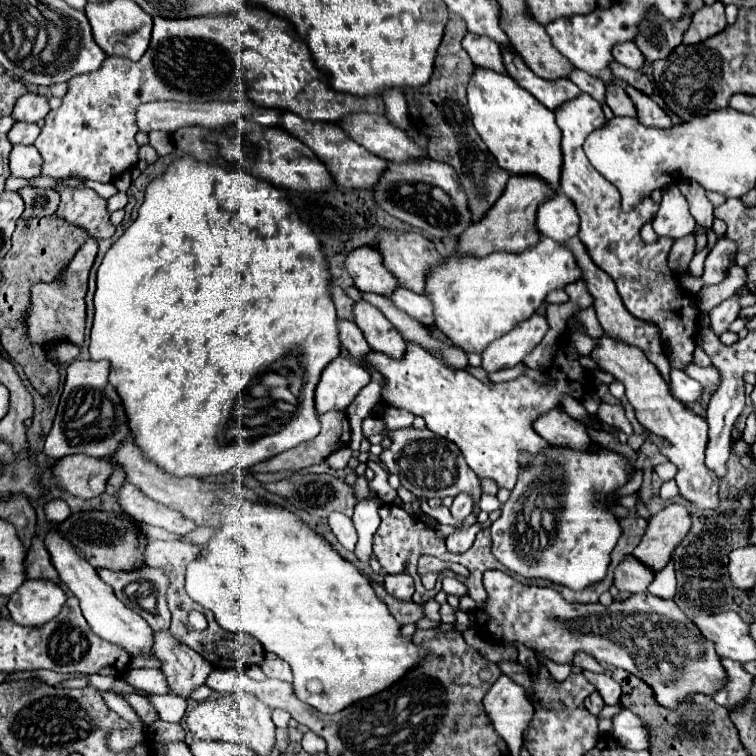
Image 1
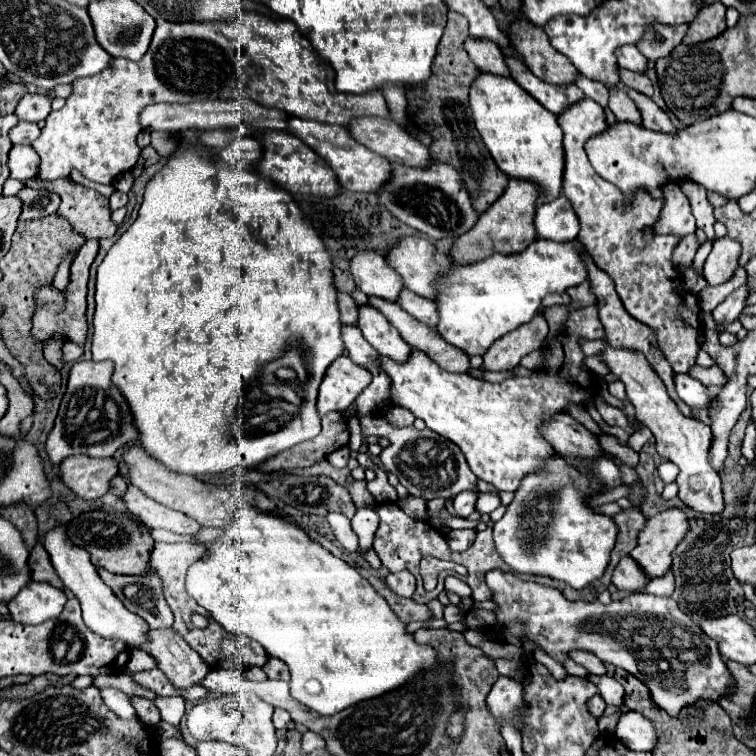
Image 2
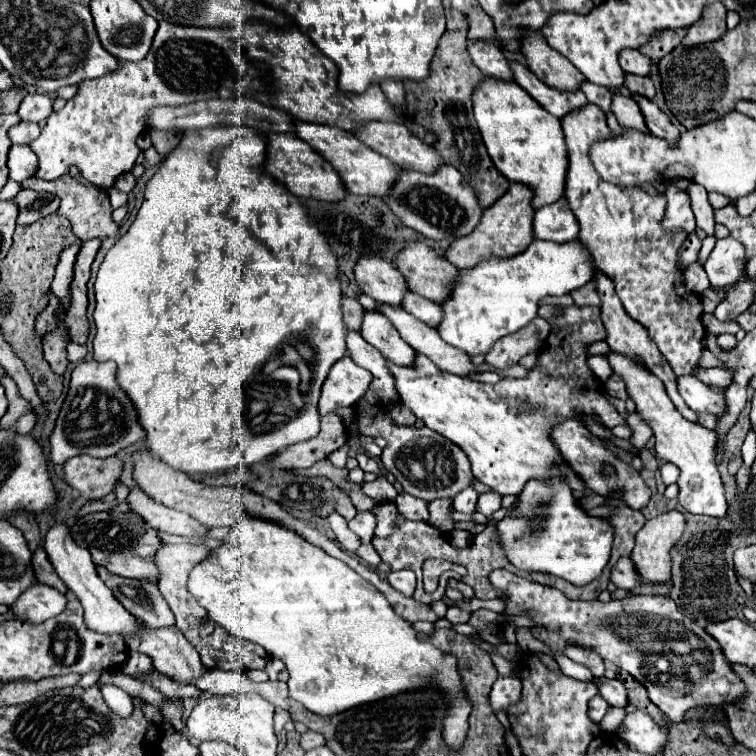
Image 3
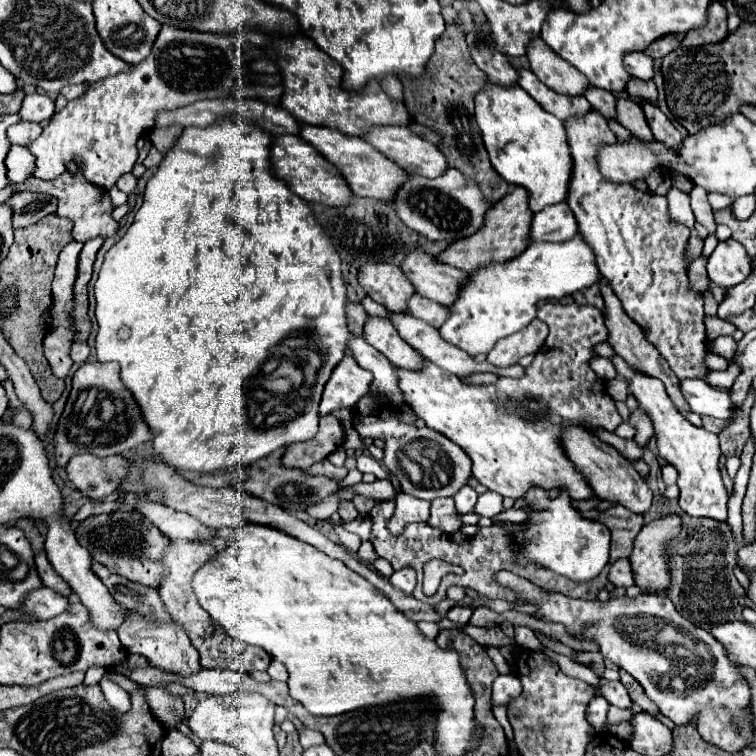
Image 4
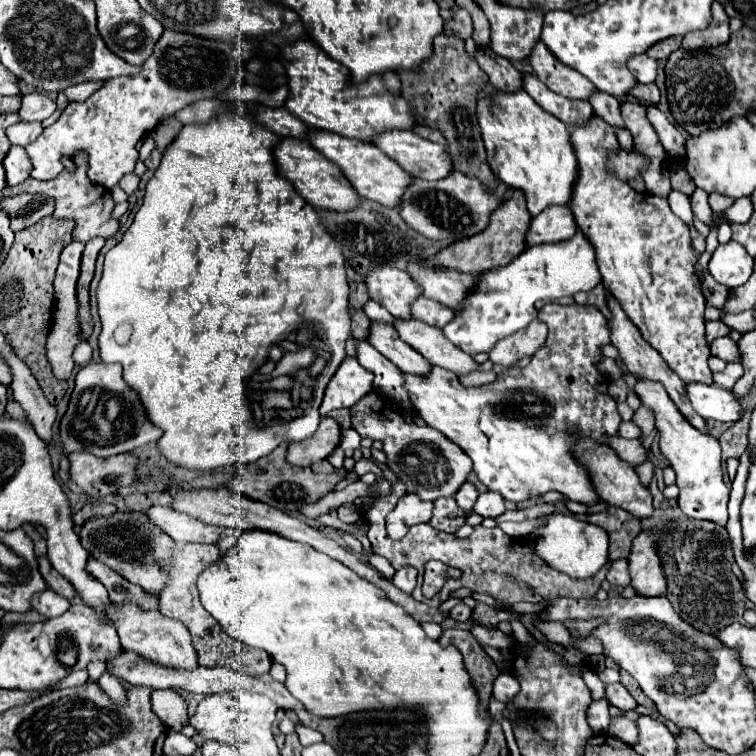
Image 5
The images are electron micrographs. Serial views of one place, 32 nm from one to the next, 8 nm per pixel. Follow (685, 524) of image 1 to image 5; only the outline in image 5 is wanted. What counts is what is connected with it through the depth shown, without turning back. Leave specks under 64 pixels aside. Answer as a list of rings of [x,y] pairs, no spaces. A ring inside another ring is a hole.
[[[668,522],[664,528],[650,528],[642,530],[634,544],[632,552],[628,556],[630,564],[630,578],[632,588],[642,596],[660,596],[666,592],[666,576],[664,576],[664,564],[658,554],[658,540],[664,536],[672,536],[678,530],[676,522]]]

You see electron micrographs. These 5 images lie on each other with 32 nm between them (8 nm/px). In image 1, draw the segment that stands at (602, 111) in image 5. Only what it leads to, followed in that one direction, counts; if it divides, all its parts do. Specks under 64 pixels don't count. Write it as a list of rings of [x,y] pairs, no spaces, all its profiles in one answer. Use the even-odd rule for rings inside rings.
[[[572,68],[570,72],[570,80],[582,90],[588,92],[592,98],[596,98],[598,102],[604,102],[604,82],[598,76],[592,76],[580,68]]]

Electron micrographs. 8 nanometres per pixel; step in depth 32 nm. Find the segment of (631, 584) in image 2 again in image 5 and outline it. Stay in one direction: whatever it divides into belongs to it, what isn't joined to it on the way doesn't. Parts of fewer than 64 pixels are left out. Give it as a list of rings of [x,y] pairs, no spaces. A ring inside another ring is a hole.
[[[616,560],[610,564],[610,570],[606,574],[606,580],[614,586],[630,586],[630,574],[628,574],[628,562],[626,560]]]

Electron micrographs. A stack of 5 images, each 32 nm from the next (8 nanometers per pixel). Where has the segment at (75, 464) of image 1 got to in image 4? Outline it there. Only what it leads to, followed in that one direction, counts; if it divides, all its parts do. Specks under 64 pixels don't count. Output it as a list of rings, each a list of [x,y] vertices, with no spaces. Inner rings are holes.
[[[76,454],[66,464],[68,480],[88,498],[102,500],[104,496],[120,488],[120,480],[126,474],[128,462],[122,456],[94,458],[88,454]]]

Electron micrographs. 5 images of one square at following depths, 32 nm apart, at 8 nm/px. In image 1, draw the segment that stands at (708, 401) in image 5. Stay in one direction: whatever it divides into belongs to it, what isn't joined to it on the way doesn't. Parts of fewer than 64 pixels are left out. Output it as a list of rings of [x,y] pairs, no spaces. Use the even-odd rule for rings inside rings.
[[[670,368],[670,386],[672,386],[672,394],[686,404],[698,402],[702,396],[702,386],[696,380],[688,378],[678,368]]]

